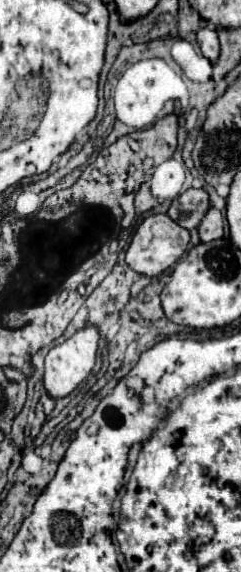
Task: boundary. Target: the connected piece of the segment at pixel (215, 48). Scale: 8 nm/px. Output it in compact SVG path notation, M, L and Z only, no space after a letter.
M203 22L203 26L199 28L197 42L199 42L203 56L209 58L211 62L215 62L219 56L219 40L217 40L217 32L207 22Z

